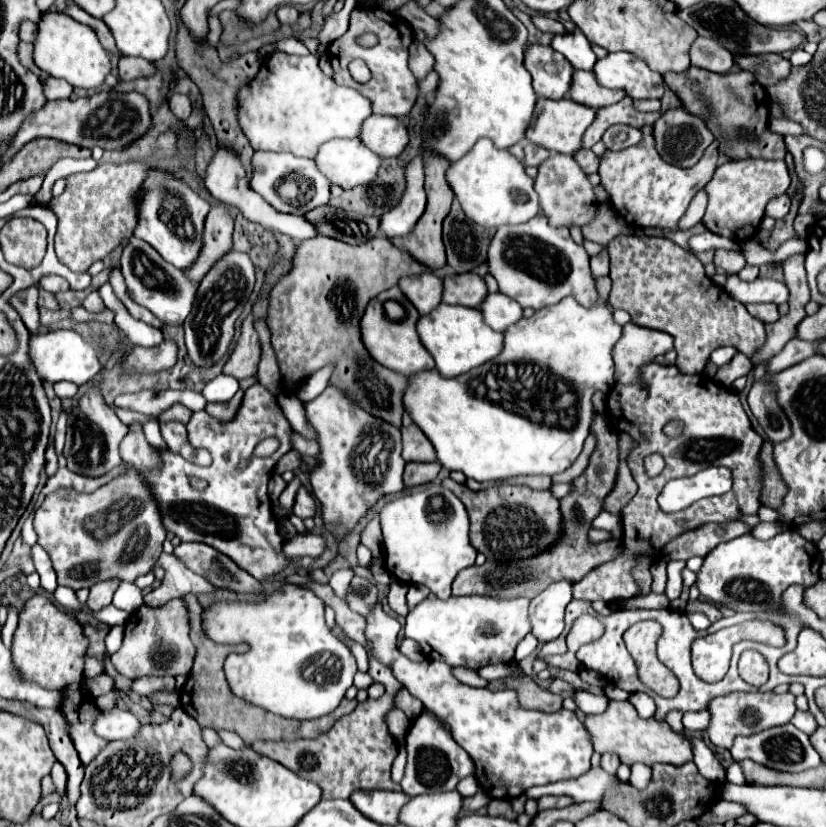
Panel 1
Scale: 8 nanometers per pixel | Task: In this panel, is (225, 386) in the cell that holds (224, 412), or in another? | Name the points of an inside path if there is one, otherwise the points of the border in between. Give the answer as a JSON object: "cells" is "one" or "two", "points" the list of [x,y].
{"cells":"two","points":[[207,403],[228,402],[230,401],[230,399],[232,399],[232,397],[234,397],[234,395],[236,395],[239,389]]}

